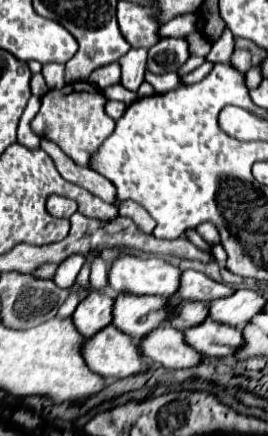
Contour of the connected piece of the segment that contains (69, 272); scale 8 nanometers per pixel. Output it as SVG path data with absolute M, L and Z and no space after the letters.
M76 256L76 258L66 258L66 262L62 262L54 274L54 282L60 286L60 288L70 288L80 272L80 268L84 266L86 258L82 256Z

